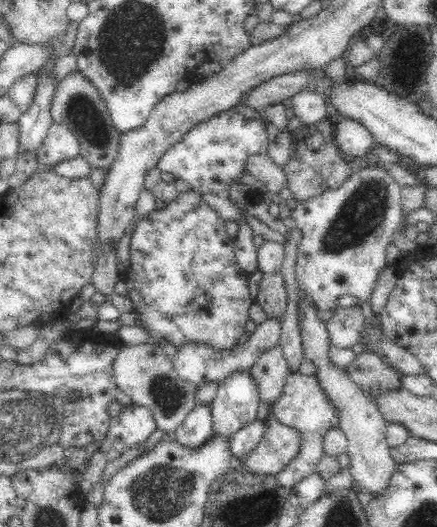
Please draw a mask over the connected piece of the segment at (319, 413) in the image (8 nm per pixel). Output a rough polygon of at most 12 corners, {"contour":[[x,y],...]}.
{"contour":[[309,371],[289,373],[270,407],[300,434],[280,473],[290,489],[318,469],[337,409]]}

